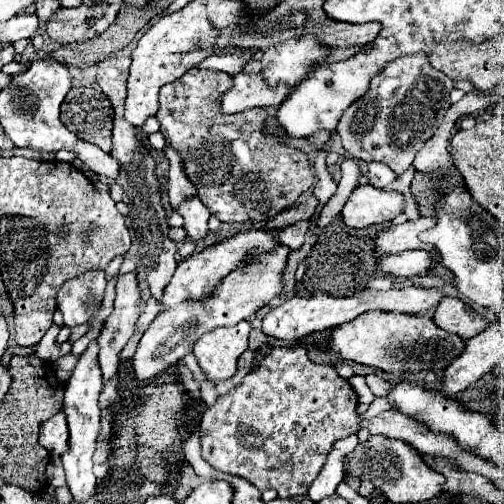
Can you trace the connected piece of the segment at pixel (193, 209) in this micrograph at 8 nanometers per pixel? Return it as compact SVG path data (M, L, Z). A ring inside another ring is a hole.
M198 195L186 197L178 205L178 213L184 217L184 229L186 229L188 237L192 237L196 241L196 239L202 239L208 233L210 211L206 209L206 205L202 205Z

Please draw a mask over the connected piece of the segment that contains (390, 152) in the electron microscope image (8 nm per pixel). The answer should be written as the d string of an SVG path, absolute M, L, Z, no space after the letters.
M426 53L402 55L386 65L370 81L370 89L362 95L338 123L338 135L344 149L362 161L386 163L392 171L404 173L422 145L432 137L450 107L450 91L454 81L434 69Z

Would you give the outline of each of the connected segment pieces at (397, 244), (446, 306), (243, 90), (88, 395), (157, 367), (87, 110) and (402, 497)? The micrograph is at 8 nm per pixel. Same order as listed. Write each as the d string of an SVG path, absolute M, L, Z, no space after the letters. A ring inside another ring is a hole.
M420 217L418 221L406 221L402 225L390 227L388 231L382 231L376 239L376 249L380 255L392 255L402 253L406 249L426 249L434 253L434 247L420 241L420 233L428 231L436 225L436 217Z
M444 297L438 303L434 313L434 323L444 331L460 335L462 339L472 339L488 325L480 313L470 309L458 297Z
M234 75L232 87L224 93L220 101L222 113L238 113L250 107L280 107L280 103L288 97L288 89L278 85L278 89L270 89L260 75Z
M88 297L86 309L90 309L88 327L90 327L90 331L98 329L98 333L88 343L84 353L80 355L80 359L78 359L74 371L72 371L72 377L66 381L66 389L64 389L64 413L68 417L70 439L68 439L68 451L62 453L60 459L62 459L64 471L66 471L66 483L68 483L68 489L72 493L74 503L88 501L92 497L94 489L96 489L96 477L92 473L92 453L96 449L96 437L98 437L98 427L100 427L98 395L102 391L102 373L98 369L98 337L100 337L100 331L102 331L106 321L100 319L102 301L94 301L92 297Z
M278 243L270 253L264 253L258 257L258 261L250 261L250 265L244 265L242 269L234 269L230 277L224 277L214 291L214 297L208 297L206 301L184 301L182 305L170 307L162 311L146 329L146 333L140 339L138 351L134 353L134 373L138 381L148 381L156 375L160 375L170 365L178 363L180 357L192 351L198 337L204 333L216 329L216 327L232 327L242 319L248 319L252 313L256 313L262 307L268 307L274 297L278 297L284 289L284 269L286 259L290 255L290 249L286 245Z
M72 87L62 103L64 125L106 153L112 149L112 119L114 109L110 99L94 87Z
M370 435L368 441L360 443L352 453L346 455L346 459L348 479L362 481L362 477L370 477L370 481L374 481L374 489L382 491L392 503L420 503L432 499L442 491L444 485L444 479L424 463L422 455L412 445L392 437Z

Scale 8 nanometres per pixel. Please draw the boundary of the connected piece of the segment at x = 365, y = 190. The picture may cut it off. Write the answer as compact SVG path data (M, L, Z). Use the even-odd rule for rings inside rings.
M372 185L356 187L342 209L344 223L356 229L392 221L400 213L404 213L404 195Z

